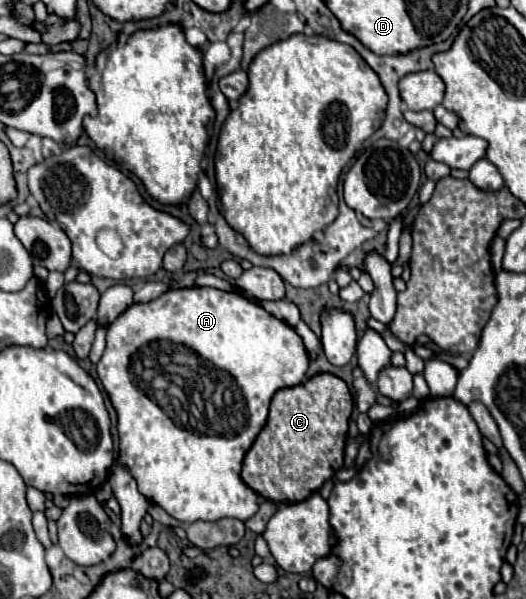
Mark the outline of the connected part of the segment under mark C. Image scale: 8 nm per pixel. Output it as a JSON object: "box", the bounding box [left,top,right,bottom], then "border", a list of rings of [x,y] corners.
{"box":[243,373,353,503],"border":[[[319,373],[301,385],[277,391],[271,401],[267,423],[245,455],[243,481],[271,501],[295,503],[307,499],[313,491],[321,489],[321,485],[343,467],[351,411],[353,411],[353,395],[347,383],[331,373]]]}

